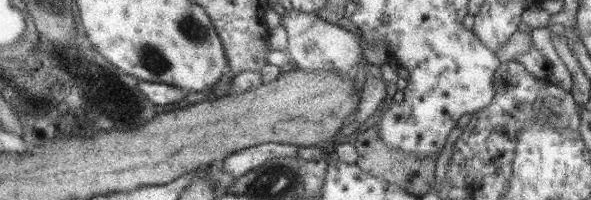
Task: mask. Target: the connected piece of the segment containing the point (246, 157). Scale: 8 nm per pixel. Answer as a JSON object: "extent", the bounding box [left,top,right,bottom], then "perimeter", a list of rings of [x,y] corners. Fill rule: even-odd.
{"extent":[217,143,297,178],"perimeter":[[[263,143],[235,151],[223,158],[217,165],[223,167],[225,173],[237,178],[261,166],[265,160],[285,158],[285,156],[295,157],[295,154],[297,154],[297,145]]]}

